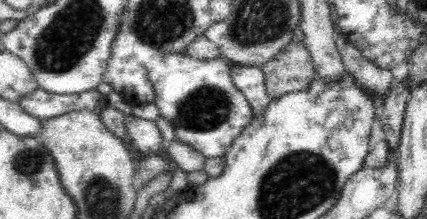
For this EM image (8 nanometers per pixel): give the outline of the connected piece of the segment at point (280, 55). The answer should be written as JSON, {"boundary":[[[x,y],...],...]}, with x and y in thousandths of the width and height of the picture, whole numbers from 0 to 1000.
{"boundary":[[[689,174],[646,237],[614,306],[632,457],[726,397],[740,342],[728,242],[710,187]]]}

